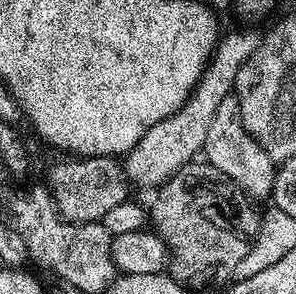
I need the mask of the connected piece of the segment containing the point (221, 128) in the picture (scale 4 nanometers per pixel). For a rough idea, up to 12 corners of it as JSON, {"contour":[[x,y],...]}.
{"contour":[[237,95],[220,101],[201,154],[259,201],[276,161],[244,129]]}

